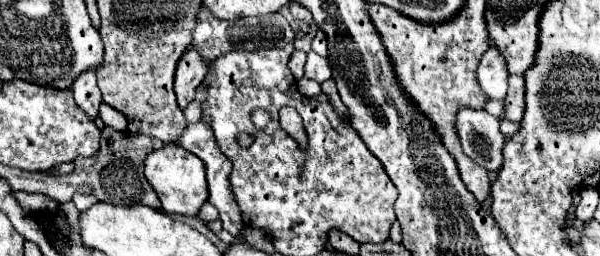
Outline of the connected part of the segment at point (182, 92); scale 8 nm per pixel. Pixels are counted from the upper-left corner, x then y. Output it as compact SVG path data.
M188 50L176 64L176 78L174 78L174 94L178 100L178 106L184 110L194 100L196 86L204 80L208 68L198 60L198 52Z

